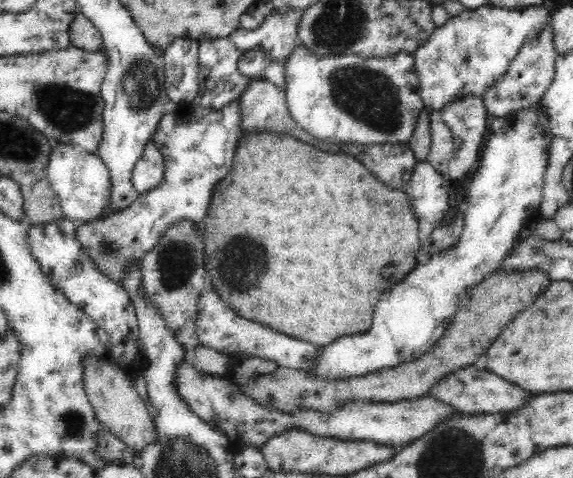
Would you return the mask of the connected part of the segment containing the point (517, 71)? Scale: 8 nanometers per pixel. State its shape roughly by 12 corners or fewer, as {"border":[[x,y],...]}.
{"border":[[547,23],[482,95],[501,119],[539,103],[554,78]]}

